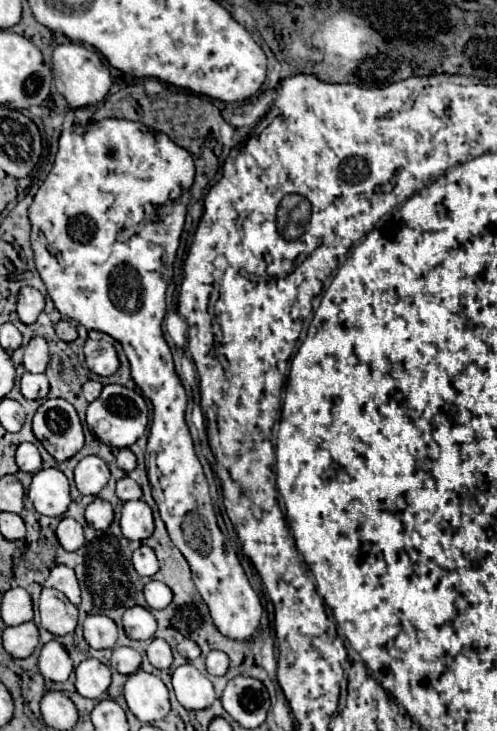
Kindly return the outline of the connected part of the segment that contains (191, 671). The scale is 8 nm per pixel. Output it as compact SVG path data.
M184 664L174 670L172 686L178 702L186 710L204 710L212 706L212 702L216 700L212 682L208 680L208 676L198 672L192 664Z

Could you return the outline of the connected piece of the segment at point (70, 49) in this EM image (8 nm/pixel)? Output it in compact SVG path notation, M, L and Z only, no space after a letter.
M66 42L54 48L54 78L62 80L64 84L64 98L72 108L82 108L82 106L94 106L106 98L113 85L110 71L104 64L100 54L94 48L88 48L78 42Z

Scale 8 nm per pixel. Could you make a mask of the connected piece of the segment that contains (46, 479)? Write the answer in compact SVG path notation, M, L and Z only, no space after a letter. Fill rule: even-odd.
M58 468L38 470L28 488L28 498L42 516L62 516L70 504L68 478Z

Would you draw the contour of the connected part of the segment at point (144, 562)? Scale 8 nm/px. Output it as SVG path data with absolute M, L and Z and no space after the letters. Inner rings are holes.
M140 546L134 556L132 556L132 562L134 562L134 568L140 576L154 576L158 572L158 558L154 554L152 548L148 546Z

